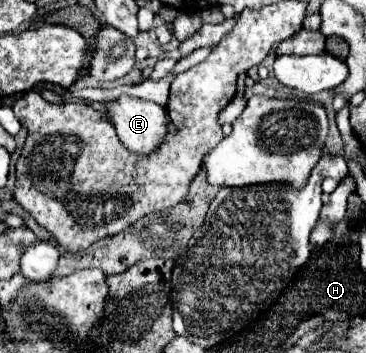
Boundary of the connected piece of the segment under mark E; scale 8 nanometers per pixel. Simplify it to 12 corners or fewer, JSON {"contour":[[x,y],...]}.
{"contour":[[119,96],[103,102],[119,140],[153,152],[167,132],[165,108]]}

